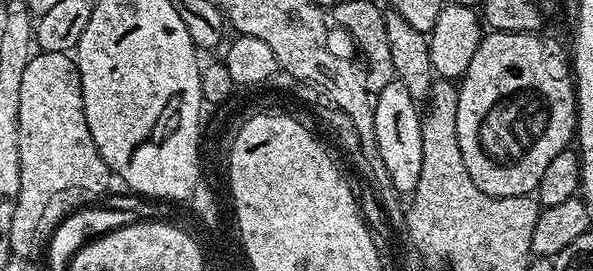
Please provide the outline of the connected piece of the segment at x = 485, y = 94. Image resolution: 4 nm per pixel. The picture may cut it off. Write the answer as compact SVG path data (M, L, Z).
M495 30L486 33L481 39L475 56L471 56L471 64L467 68L464 78L460 79L457 95L459 96L459 116L457 117L457 131L459 132L459 151L463 152L463 162L467 164L467 172L471 172L471 180L483 188L490 196L499 197L523 197L532 195L536 191L539 179L542 178L547 164L551 159L559 156L574 141L577 129L577 95L575 93L575 75L571 69L567 50L560 46L553 38L540 38L537 32L520 34L519 32L507 32Z

